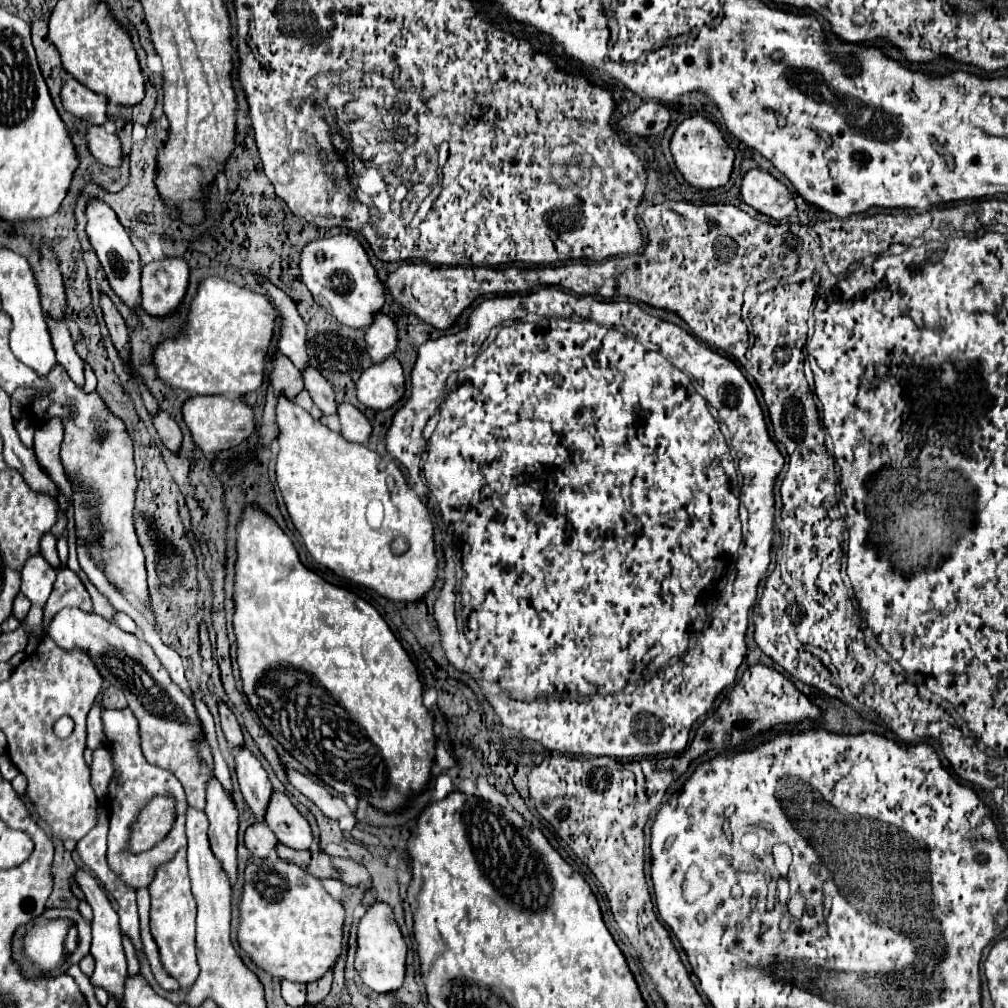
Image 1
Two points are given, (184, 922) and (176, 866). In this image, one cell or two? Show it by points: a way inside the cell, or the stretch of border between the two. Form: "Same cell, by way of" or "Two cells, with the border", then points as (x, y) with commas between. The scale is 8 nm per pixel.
Same cell, by way of (176, 894)

